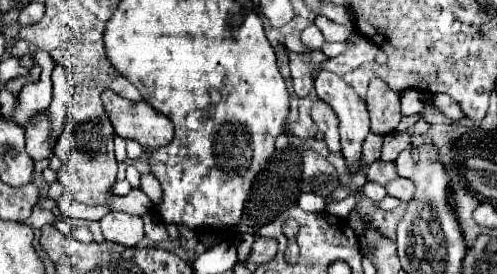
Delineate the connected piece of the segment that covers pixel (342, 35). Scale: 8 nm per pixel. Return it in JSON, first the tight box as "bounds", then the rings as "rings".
{"bounds":[314,17,352,41],"rings":[[[316,17],[314,25],[322,31],[326,41],[346,41],[352,35],[352,29],[348,27],[340,27],[338,23],[326,19],[326,17]]]}

